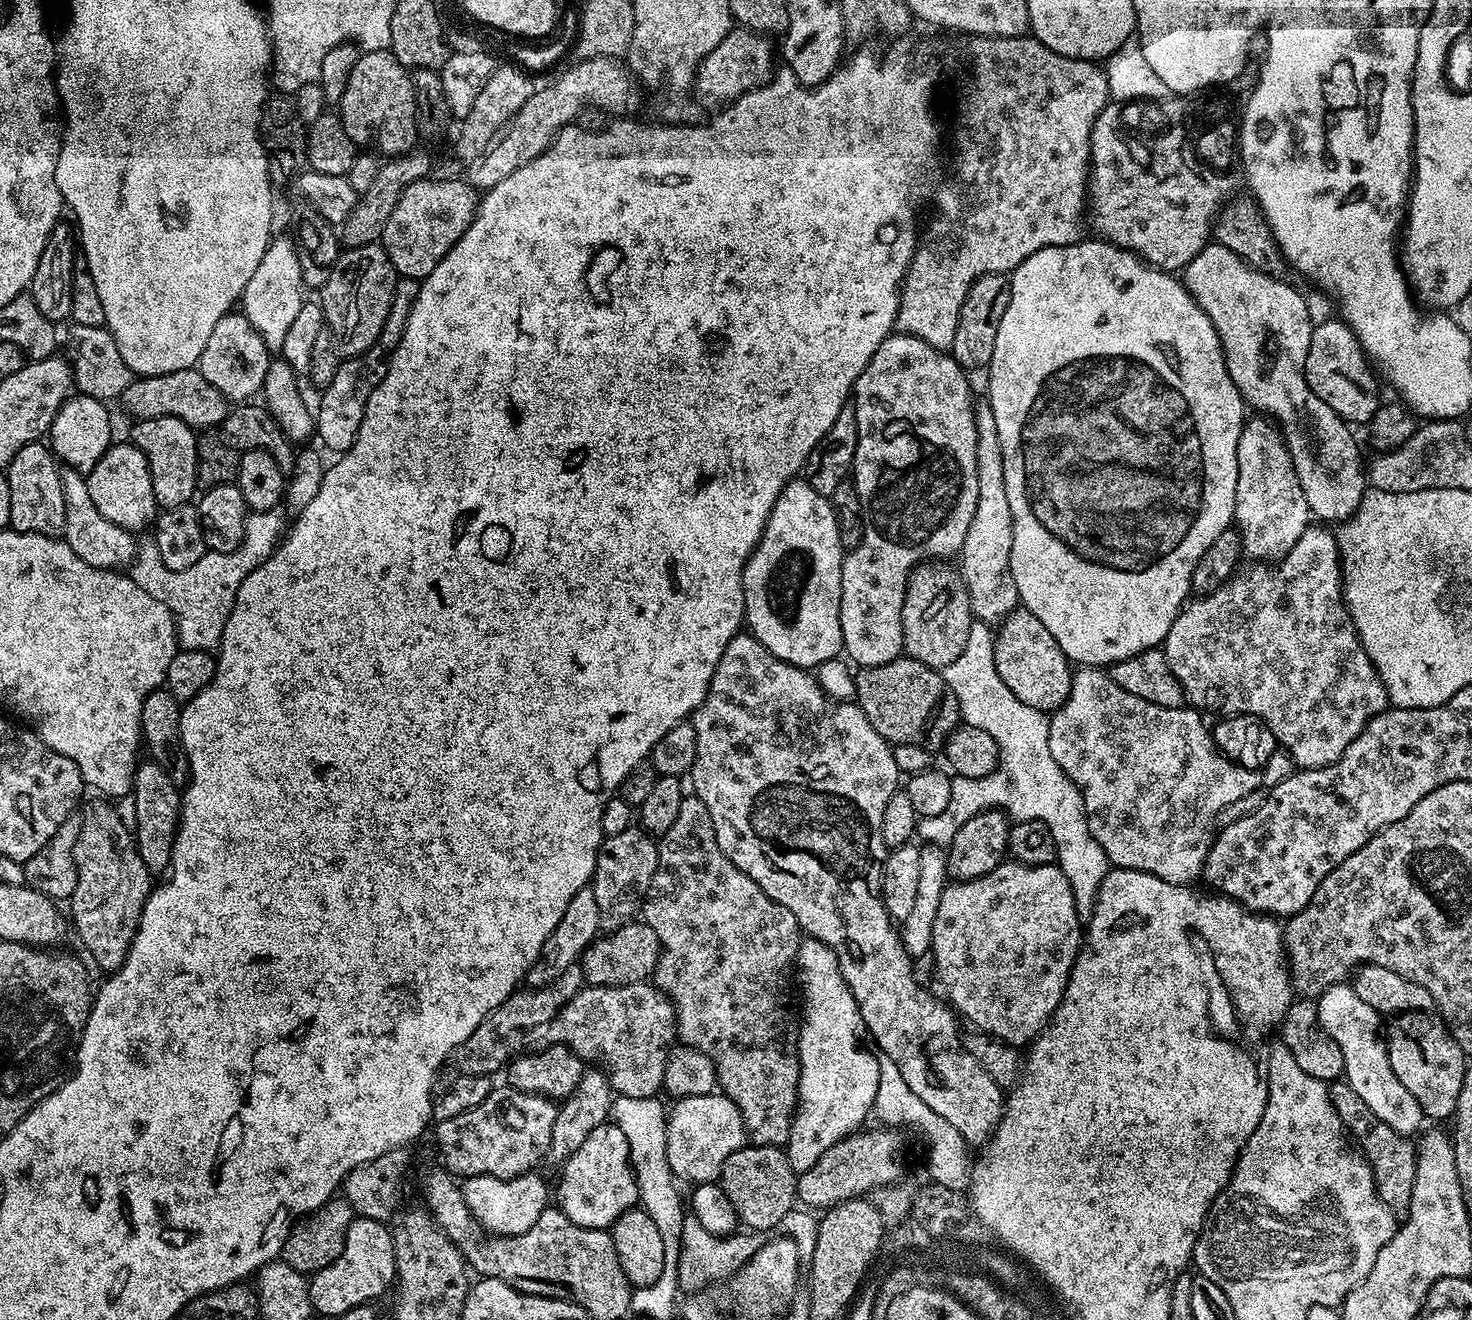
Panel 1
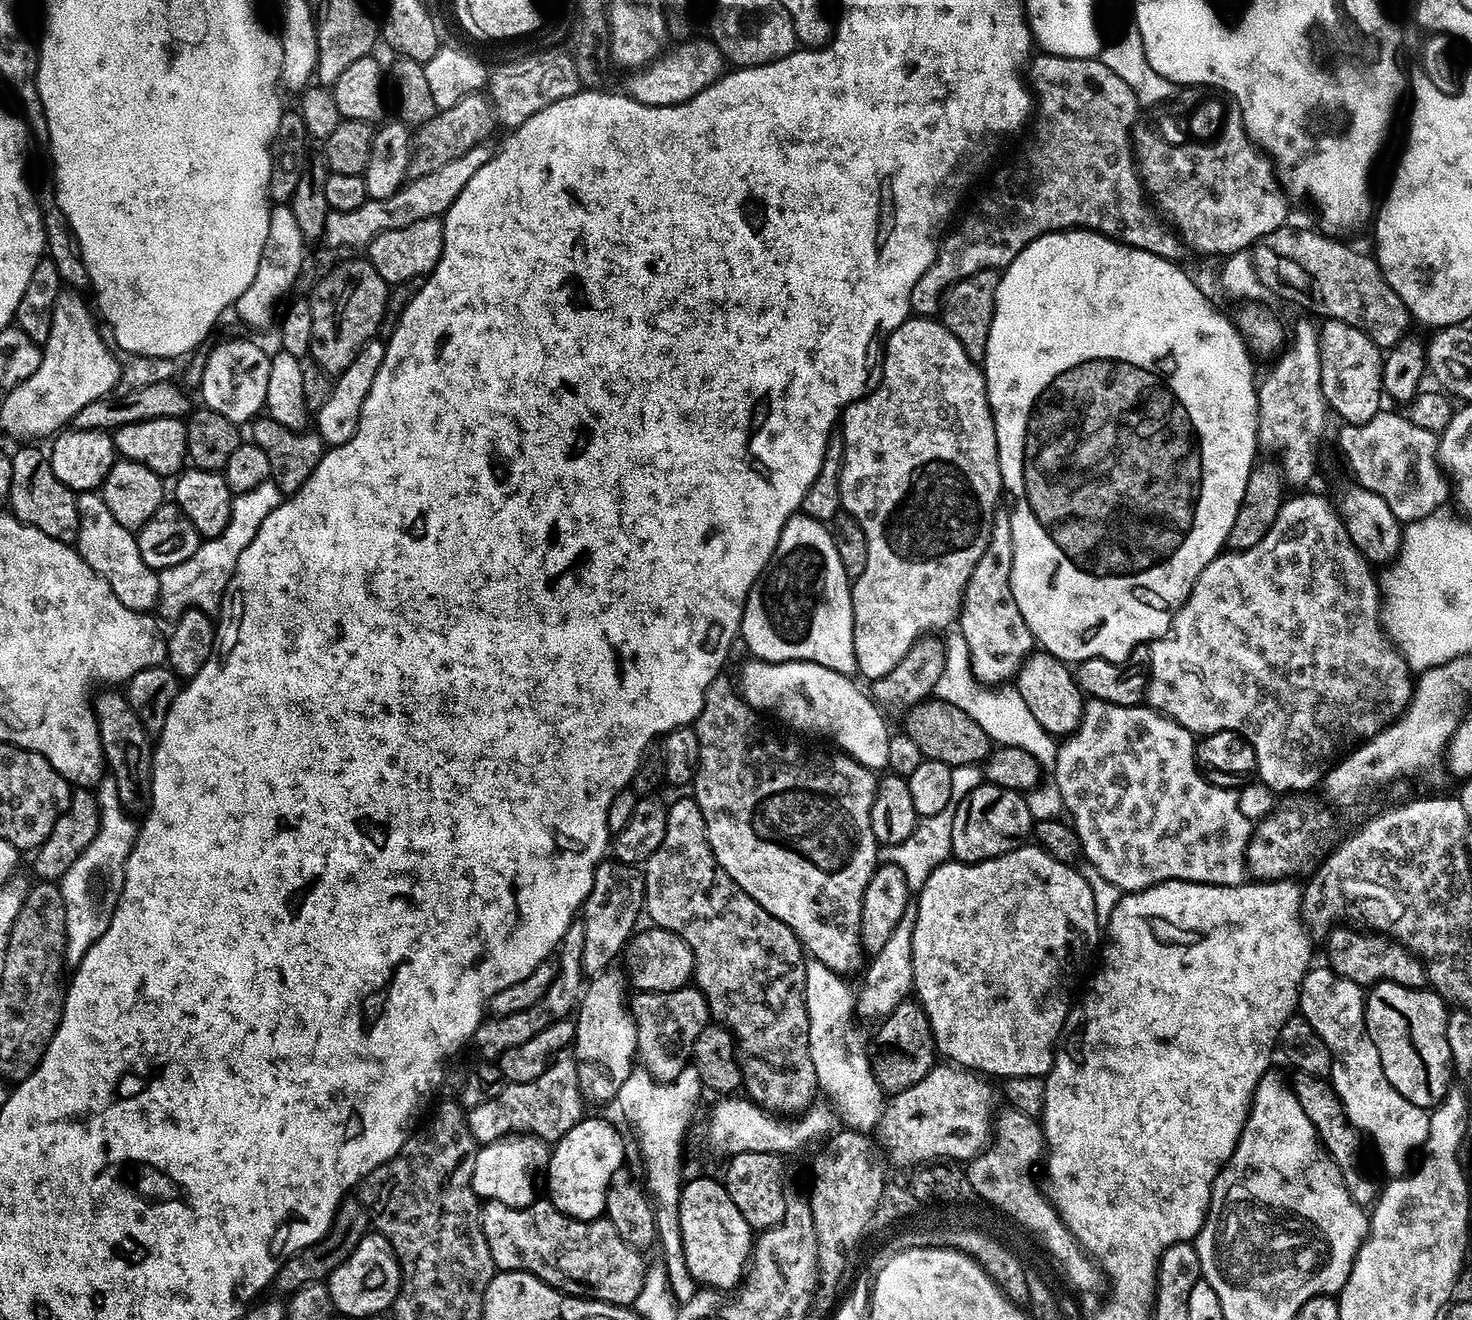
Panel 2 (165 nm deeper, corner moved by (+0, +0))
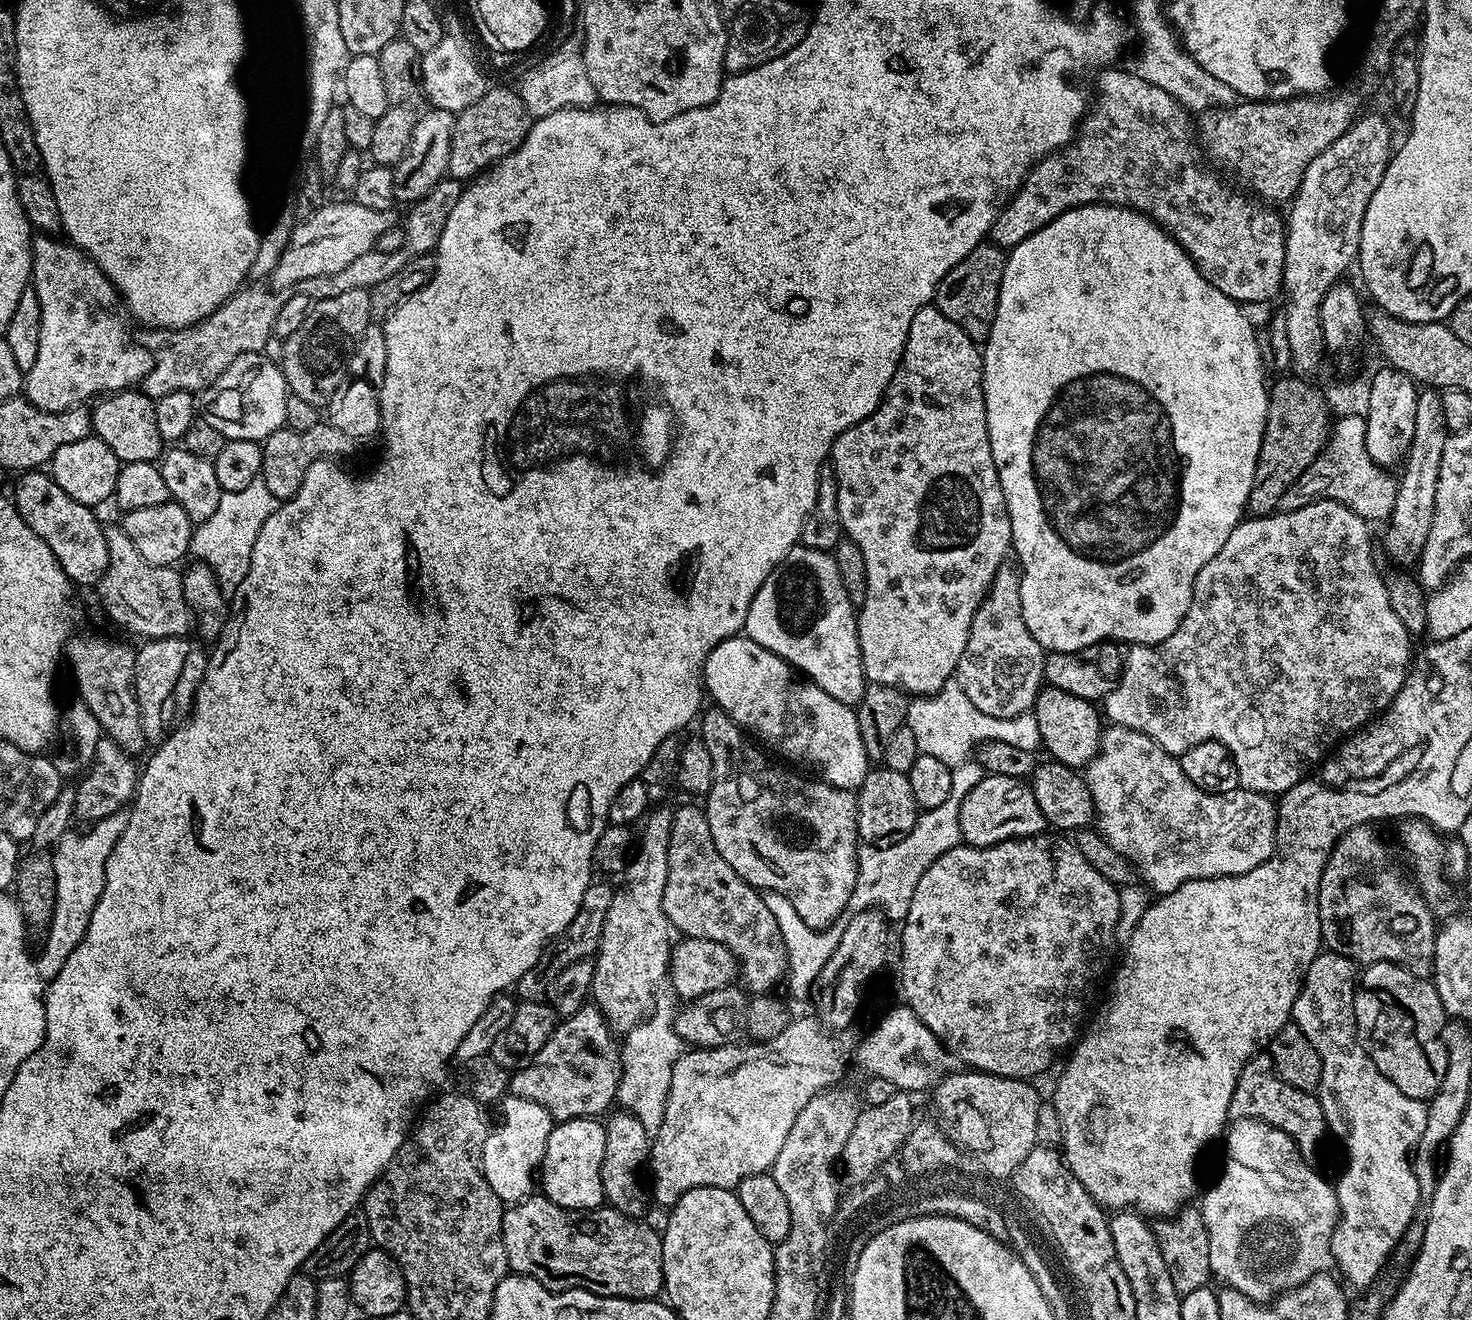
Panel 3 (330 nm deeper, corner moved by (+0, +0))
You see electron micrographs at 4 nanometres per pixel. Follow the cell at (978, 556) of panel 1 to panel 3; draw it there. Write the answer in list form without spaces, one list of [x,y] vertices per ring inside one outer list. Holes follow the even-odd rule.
[[[1012,554],[998,566],[994,582],[976,609],[966,650],[962,650],[962,658],[954,673],[954,679],[961,684],[966,697],[978,710],[994,718],[1010,719],[1023,712],[1032,712],[1036,695],[1045,683],[1046,649],[1036,641],[1034,634],[1030,634],[1026,618],[1022,618],[1023,573],[1019,559]]]

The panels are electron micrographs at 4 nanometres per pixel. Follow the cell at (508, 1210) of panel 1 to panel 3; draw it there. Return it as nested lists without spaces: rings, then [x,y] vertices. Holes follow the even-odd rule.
[[[511,1094],[499,1101],[499,1108],[500,1125],[497,1128],[495,1125],[489,1131],[480,1166],[484,1169],[484,1177],[490,1190],[494,1190],[494,1194],[498,1194],[505,1205],[511,1206],[533,1195],[532,1183],[537,1183],[538,1169],[544,1162],[546,1142],[552,1133],[554,1121],[545,1108],[538,1106],[538,1102],[530,1102]]]

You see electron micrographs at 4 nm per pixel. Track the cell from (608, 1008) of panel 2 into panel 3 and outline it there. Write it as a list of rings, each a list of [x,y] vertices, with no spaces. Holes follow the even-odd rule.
[[[655,808],[647,813],[642,824],[644,833],[641,836],[639,833],[634,855],[622,873],[624,885],[612,893],[600,946],[594,953],[596,965],[590,1000],[600,1009],[616,1034],[627,1034],[651,1013],[656,984],[665,983],[668,964],[672,961],[674,939],[662,906],[662,894],[668,873],[673,809]]]

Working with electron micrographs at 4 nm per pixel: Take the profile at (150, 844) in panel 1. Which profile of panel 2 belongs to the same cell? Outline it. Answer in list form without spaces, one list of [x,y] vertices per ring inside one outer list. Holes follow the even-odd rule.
[[[104,690],[95,697],[96,720],[100,724],[100,745],[104,747],[104,758],[107,767],[112,772],[111,783],[120,797],[121,805],[129,809],[140,804],[140,796],[147,797],[152,790],[152,753],[153,741],[150,734],[136,717],[136,712],[128,705],[127,699],[120,696],[119,691]],[[149,740],[149,741],[148,741]],[[129,804],[129,805],[128,805]],[[132,807],[132,808],[131,808]]]

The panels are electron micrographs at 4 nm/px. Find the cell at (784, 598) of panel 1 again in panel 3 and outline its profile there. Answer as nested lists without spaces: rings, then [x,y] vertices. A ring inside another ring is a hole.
[[[797,546],[788,551],[786,558],[782,558],[782,562],[776,567],[775,573],[768,576],[766,582],[762,582],[758,594],[754,594],[743,631],[751,640],[758,642],[758,646],[778,654],[797,673],[826,690],[830,698],[838,698],[838,702],[855,706],[859,704],[866,687],[860,639],[856,633],[857,619],[857,609],[846,594],[846,586],[842,586],[835,555],[832,552]]]

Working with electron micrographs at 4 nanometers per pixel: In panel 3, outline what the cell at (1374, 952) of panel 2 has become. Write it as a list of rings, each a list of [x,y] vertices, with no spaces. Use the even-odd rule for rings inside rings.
[[[1359,824],[1354,826],[1343,838],[1336,844],[1336,848],[1332,852],[1332,857],[1326,862],[1326,866],[1322,870],[1322,878],[1320,879],[1320,889],[1318,890],[1318,906],[1320,907],[1320,938],[1323,947],[1330,952],[1337,952],[1346,958],[1350,958],[1357,965],[1367,966],[1377,964],[1378,962],[1390,962],[1391,964],[1401,964],[1403,968],[1408,968],[1416,976],[1425,978],[1431,977],[1432,959],[1436,953],[1436,933],[1438,931],[1438,920],[1432,917],[1433,909],[1424,901],[1423,896],[1411,883],[1408,884],[1392,869],[1392,852],[1388,849],[1388,844],[1384,840],[1380,840],[1379,827],[1372,824]]]

